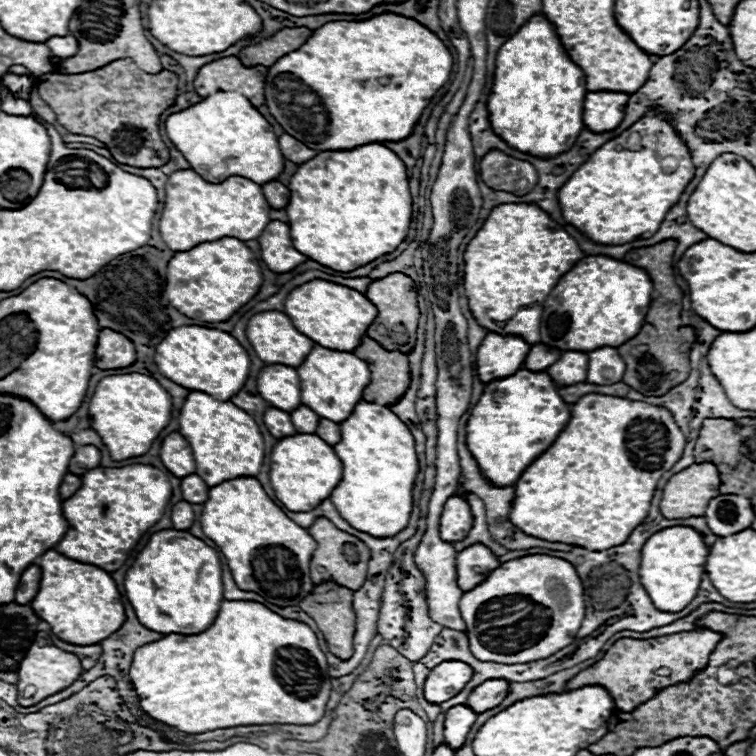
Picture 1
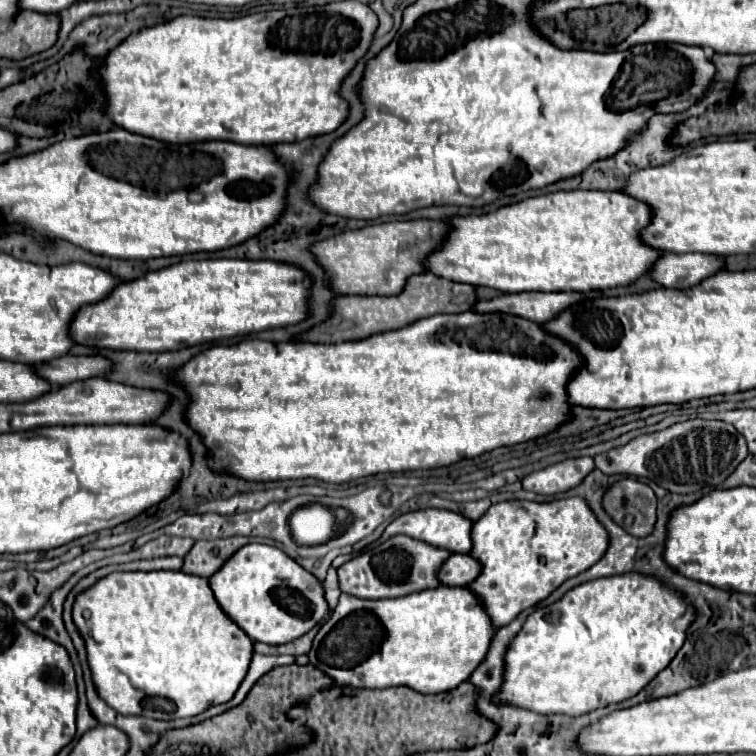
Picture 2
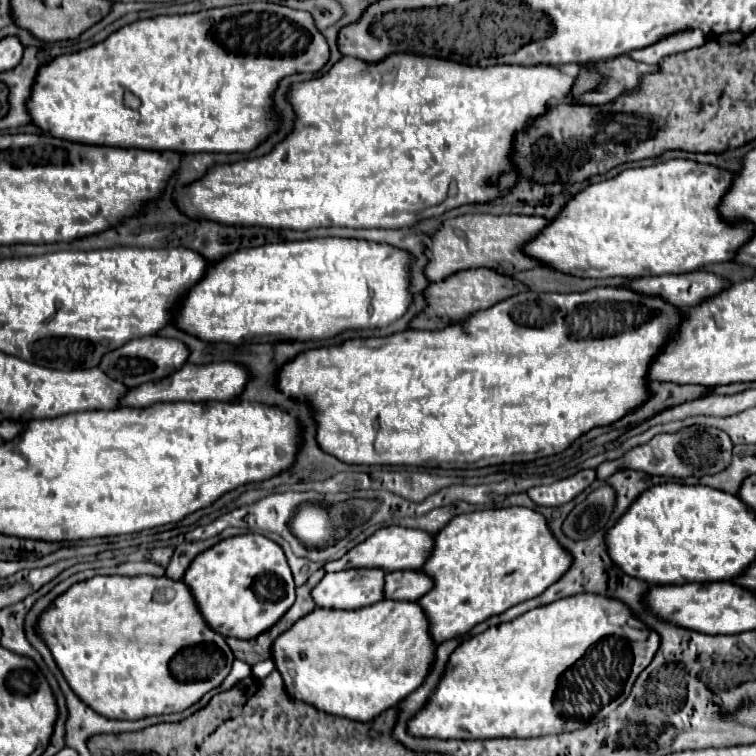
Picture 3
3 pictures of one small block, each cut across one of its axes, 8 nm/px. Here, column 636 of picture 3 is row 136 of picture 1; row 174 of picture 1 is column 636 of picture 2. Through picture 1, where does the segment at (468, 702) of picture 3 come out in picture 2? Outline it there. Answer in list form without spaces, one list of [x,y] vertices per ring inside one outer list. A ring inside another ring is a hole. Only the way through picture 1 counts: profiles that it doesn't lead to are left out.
[[[626,572],[620,576],[610,576],[610,578],[598,578],[598,580],[590,580],[586,584],[580,584],[576,588],[572,588],[562,600],[536,610],[524,624],[524,628],[520,630],[520,634],[512,640],[508,652],[506,652],[506,672],[504,672],[504,684],[502,690],[496,694],[498,702],[508,702],[538,714],[566,714],[566,716],[580,716],[584,712],[596,710],[596,708],[604,708],[612,702],[622,702],[626,698],[636,696],[660,670],[664,670],[670,660],[676,656],[676,652],[682,648],[684,640],[686,640],[686,628],[690,628],[692,620],[696,616],[696,608],[682,598],[682,592],[674,590],[674,588],[666,588],[666,584],[662,584],[660,580],[656,580],[656,576],[646,576],[646,574],[638,574],[638,572]]]

